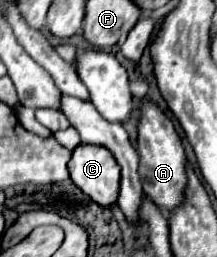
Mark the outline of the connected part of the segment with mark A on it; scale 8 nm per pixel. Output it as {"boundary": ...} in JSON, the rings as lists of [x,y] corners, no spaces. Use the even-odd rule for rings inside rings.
{"boundary":[[[134,99],[134,107],[140,111],[138,121],[138,155],[140,155],[140,181],[144,193],[162,209],[172,211],[184,199],[184,185],[186,185],[186,153],[182,149],[180,137],[166,117],[166,113],[158,107],[156,101],[142,101]]]}

